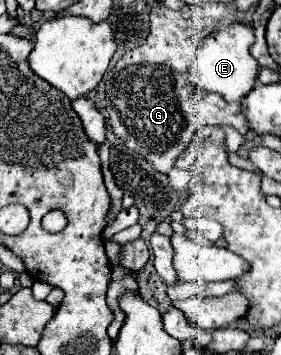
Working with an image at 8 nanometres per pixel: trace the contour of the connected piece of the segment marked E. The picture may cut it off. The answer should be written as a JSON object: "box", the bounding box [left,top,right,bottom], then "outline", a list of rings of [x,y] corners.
{"box":[192,22,260,102],"outline":[[[236,22],[234,26],[216,30],[200,46],[198,58],[194,60],[192,66],[192,80],[208,92],[222,94],[224,100],[228,102],[242,100],[256,86],[258,72],[260,72],[258,62],[250,54],[252,42],[254,42],[254,30],[244,22]]]}

